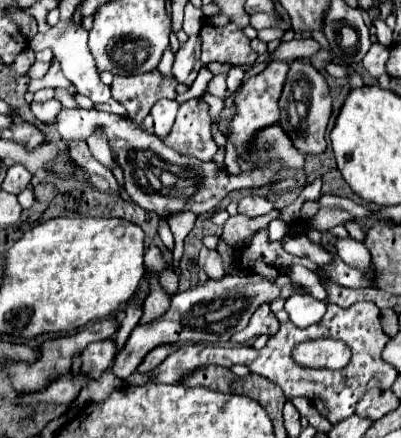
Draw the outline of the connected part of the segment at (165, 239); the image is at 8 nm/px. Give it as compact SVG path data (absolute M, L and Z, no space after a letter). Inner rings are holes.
M161 219L159 221L158 234L162 242L164 243L164 245L167 247L167 249L169 249L170 251L173 251L174 238L165 220Z

